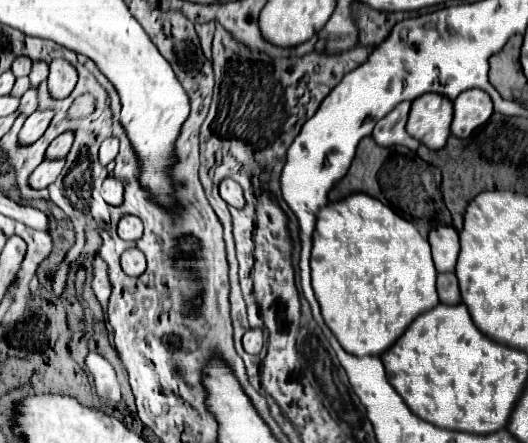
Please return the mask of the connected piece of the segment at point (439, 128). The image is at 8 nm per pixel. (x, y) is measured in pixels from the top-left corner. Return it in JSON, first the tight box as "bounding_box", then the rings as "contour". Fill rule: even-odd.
{"bounding_box":[406,94,452,150],"contour":[[[422,94],[412,102],[406,130],[430,150],[440,150],[450,136],[452,102],[442,94]]]}

